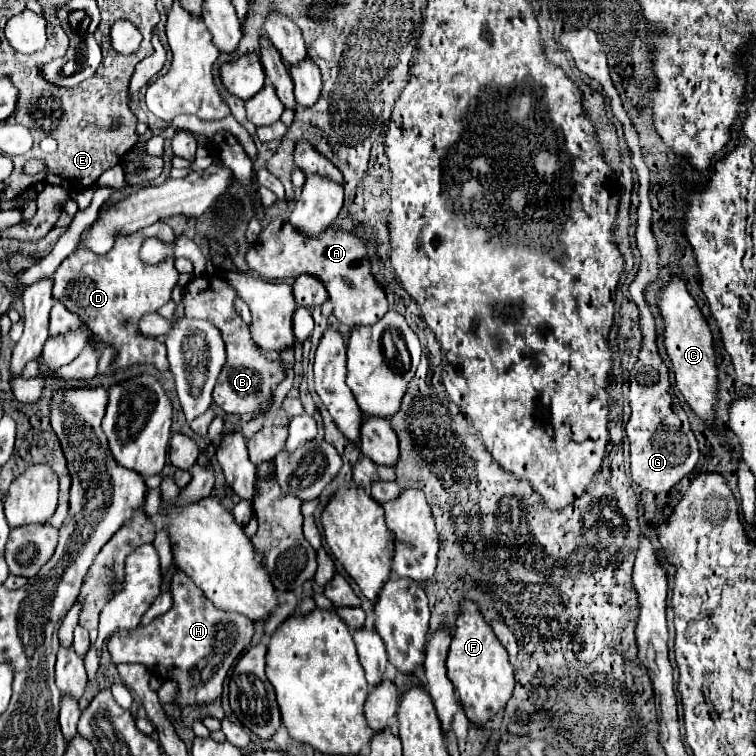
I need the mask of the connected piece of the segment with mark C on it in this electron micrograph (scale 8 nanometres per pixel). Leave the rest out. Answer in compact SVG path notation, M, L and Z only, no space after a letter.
M672 275L670 281L658 291L658 303L656 303L662 319L664 319L664 347L670 357L676 385L682 391L686 403L692 407L692 411L704 419L708 425L714 421L714 393L718 385L718 373L714 365L714 343L712 343L712 333L710 327L698 309L696 301L686 289L686 283L678 277Z

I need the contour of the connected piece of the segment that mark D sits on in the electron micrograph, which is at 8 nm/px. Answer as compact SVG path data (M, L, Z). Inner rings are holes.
M158 221L138 233L116 237L114 249L98 257L90 249L76 249L66 257L66 265L60 265L54 273L54 299L62 301L70 313L78 315L88 329L104 345L114 347L118 353L112 361L112 371L124 371L134 365L152 365L158 371L168 371L166 345L156 337L146 337L138 331L138 321L146 313L154 313L170 301L172 289L178 283L178 271L174 267L174 257L166 257L158 265L146 265L138 257L138 249L146 237L158 237L166 245L174 245L174 231ZM128 321L128 325L124 325Z

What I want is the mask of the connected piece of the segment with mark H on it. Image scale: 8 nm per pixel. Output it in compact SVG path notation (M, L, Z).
M176 567L168 589L174 599L170 611L146 627L116 630L108 639L108 651L114 663L142 663L160 681L174 681L178 685L174 705L208 705L222 695L228 669L252 641L254 623L244 615L216 609L184 575Z

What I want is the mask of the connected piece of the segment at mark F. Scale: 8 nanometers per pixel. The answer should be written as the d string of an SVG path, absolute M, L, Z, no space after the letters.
M464 601L464 613L456 621L456 629L452 635L450 651L448 651L448 679L452 681L460 705L466 717L480 729L494 719L498 713L504 711L508 699L514 691L514 673L508 661L506 649L494 637L492 627L484 621L482 613L472 601Z

